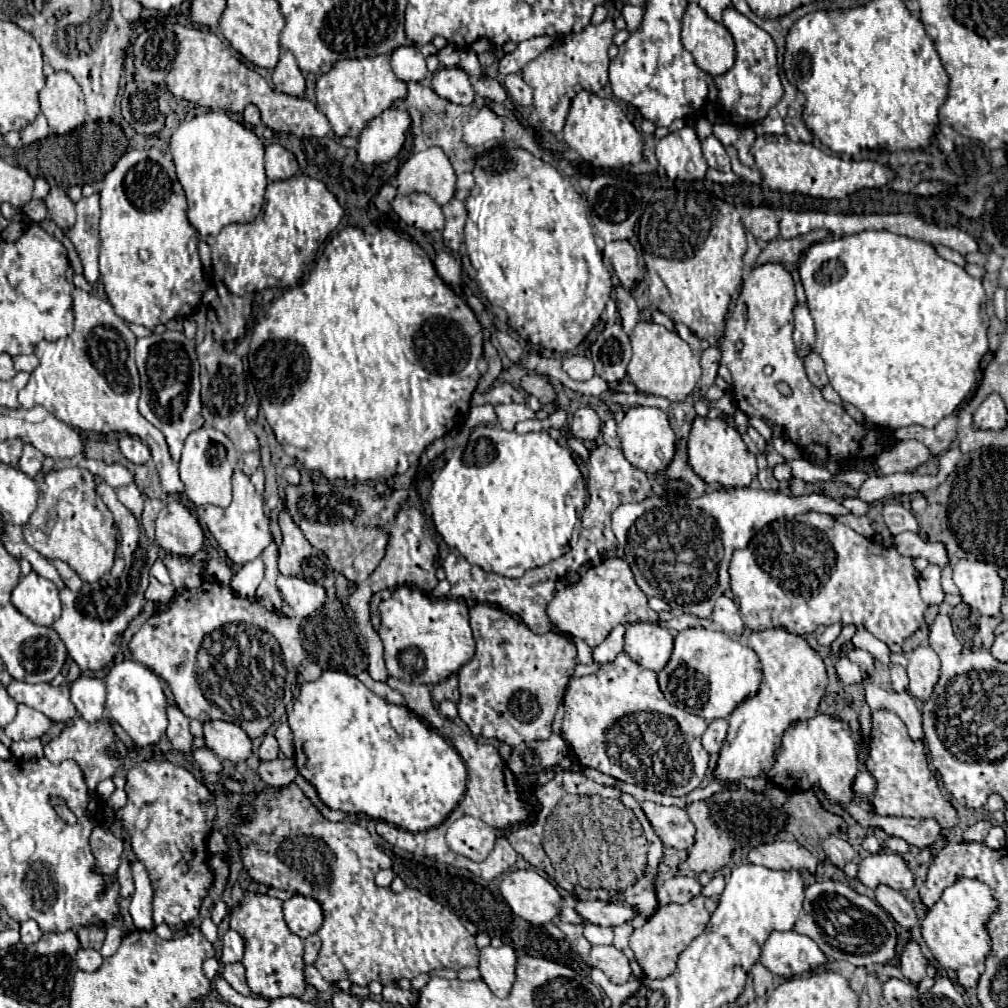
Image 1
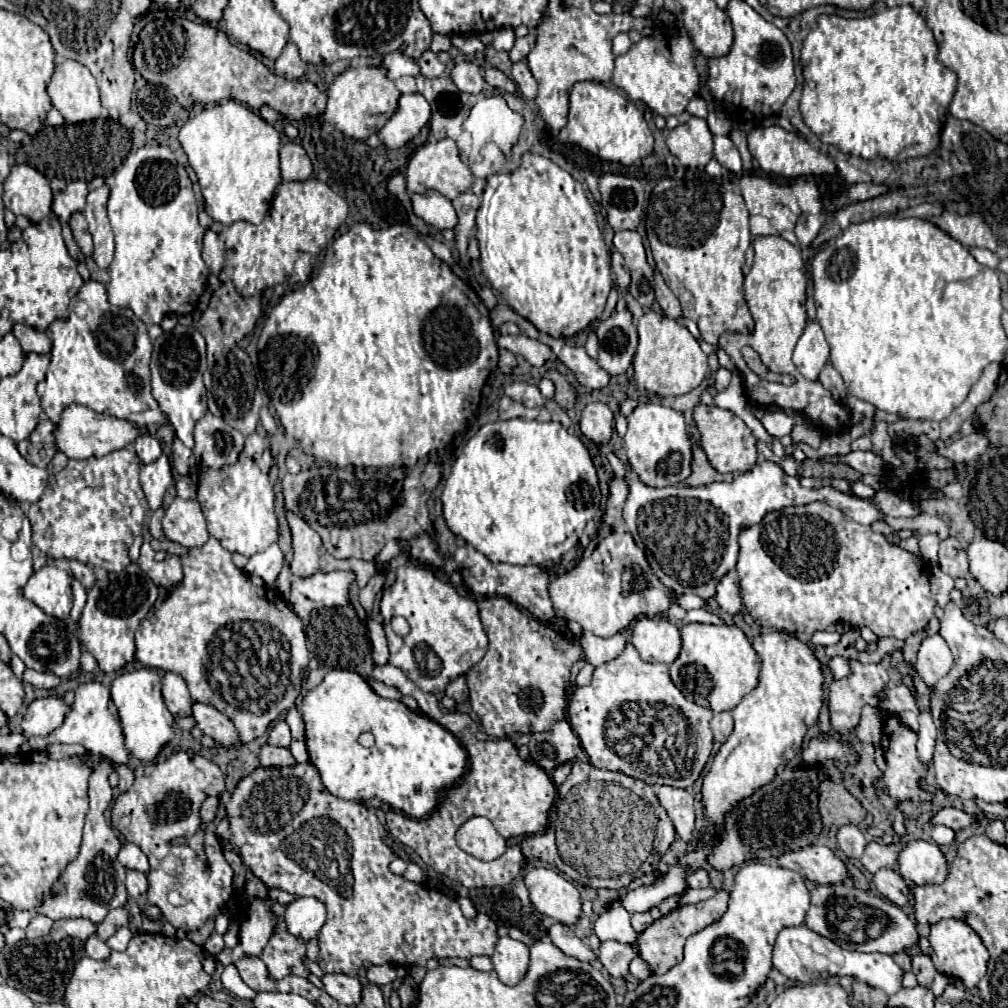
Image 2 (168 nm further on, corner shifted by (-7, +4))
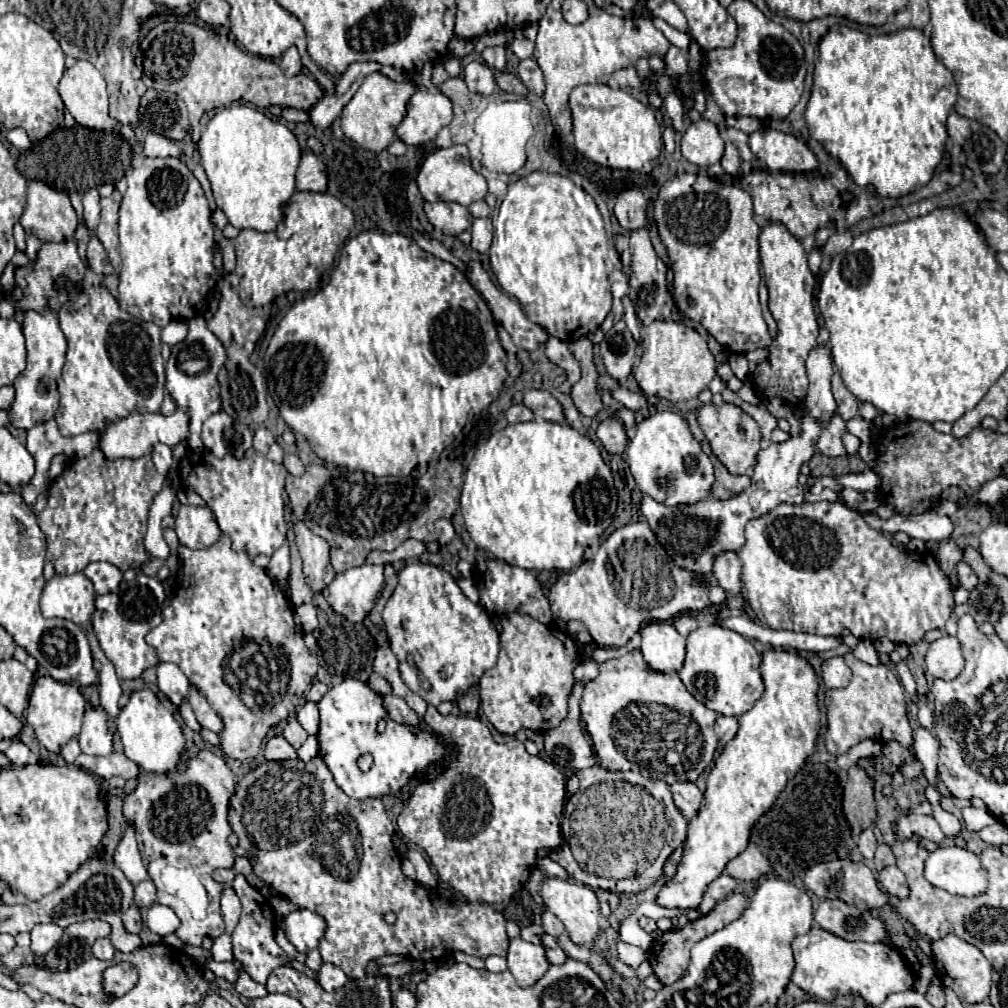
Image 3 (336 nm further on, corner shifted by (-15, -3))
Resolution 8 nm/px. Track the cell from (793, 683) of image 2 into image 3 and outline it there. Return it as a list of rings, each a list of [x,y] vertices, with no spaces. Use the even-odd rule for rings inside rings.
[[[768,650],[762,654],[760,674],[764,680],[764,694],[756,704],[738,716],[740,730],[738,734],[724,746],[722,754],[718,756],[714,768],[706,778],[706,792],[696,818],[688,822],[688,836],[684,842],[684,854],[678,864],[676,874],[662,886],[656,902],[666,908],[698,908],[708,884],[722,874],[726,864],[744,852],[750,832],[756,820],[772,808],[778,794],[786,788],[788,781],[794,778],[814,752],[818,730],[820,730],[820,710],[818,710],[818,680],[812,666],[798,656],[796,652],[788,650]]]

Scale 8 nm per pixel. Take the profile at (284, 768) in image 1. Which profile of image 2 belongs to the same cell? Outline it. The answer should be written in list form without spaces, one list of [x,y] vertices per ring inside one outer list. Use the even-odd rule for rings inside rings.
[[[264,745],[260,751],[260,763],[262,763],[262,767],[292,767],[296,761],[294,761],[290,749]]]

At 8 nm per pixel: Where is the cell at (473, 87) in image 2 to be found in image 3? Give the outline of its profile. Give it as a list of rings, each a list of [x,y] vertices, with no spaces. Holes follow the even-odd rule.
[[[470,62],[464,68],[464,80],[472,92],[490,96],[494,92],[494,74],[484,62]]]

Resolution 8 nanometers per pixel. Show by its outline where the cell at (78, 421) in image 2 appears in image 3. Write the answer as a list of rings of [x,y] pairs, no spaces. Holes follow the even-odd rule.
[[[176,408],[174,414],[164,416],[162,412],[150,414],[150,412],[132,412],[128,418],[122,418],[114,424],[108,424],[104,432],[100,432],[100,450],[106,454],[106,458],[140,458],[152,452],[152,446],[158,442],[168,444],[174,448],[176,444],[188,440],[188,414],[182,408]]]

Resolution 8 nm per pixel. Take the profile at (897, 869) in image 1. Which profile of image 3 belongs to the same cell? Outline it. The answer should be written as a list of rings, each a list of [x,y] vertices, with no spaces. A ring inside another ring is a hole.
[[[960,846],[934,850],[926,860],[924,872],[934,886],[950,894],[980,896],[988,888],[988,870],[982,866],[980,856]]]

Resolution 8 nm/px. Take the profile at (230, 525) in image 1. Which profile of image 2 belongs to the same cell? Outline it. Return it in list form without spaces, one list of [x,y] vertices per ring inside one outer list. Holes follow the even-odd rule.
[[[240,455],[238,463],[228,465],[222,471],[206,469],[198,485],[198,503],[208,521],[208,533],[216,537],[230,553],[252,557],[278,541],[272,483],[268,481],[268,475],[262,473],[246,455]]]

